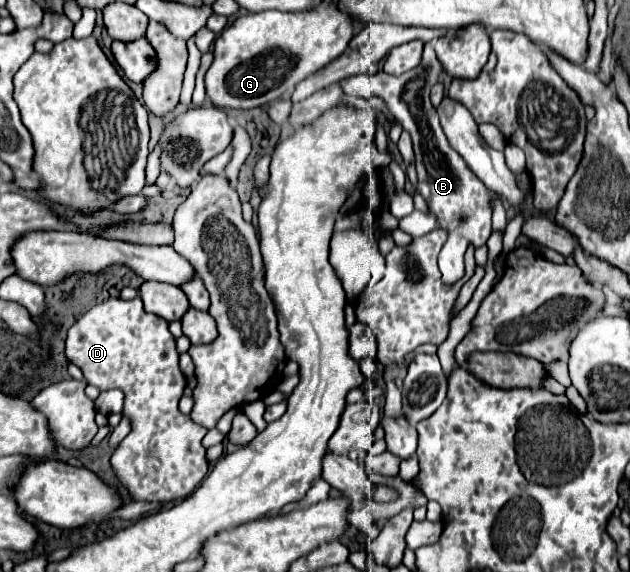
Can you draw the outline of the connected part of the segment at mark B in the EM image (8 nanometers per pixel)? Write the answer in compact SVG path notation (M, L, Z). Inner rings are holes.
M426 43L422 63L416 69L408 71L408 75L392 77L380 71L378 75L372 77L352 75L342 79L340 83L342 83L342 91L346 91L348 97L382 99L390 115L398 119L402 127L410 133L414 157L416 157L416 173L418 173L418 183L414 191L426 199L428 209L436 215L438 227L448 233L448 239L438 257L438 267L442 271L442 281L454 283L464 275L466 247L468 245L480 247L488 241L492 233L492 201L498 199L500 195L486 189L486 185L470 171L470 167L466 167L464 159L450 147L446 135L442 133L438 111L430 103L430 89L432 85L436 85L440 73L442 73L442 65L436 59L432 45Z

